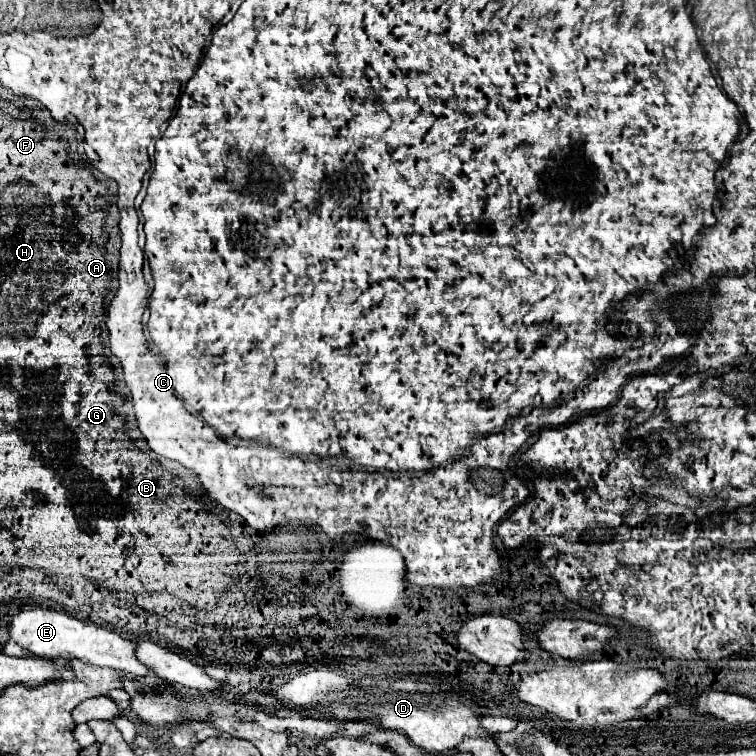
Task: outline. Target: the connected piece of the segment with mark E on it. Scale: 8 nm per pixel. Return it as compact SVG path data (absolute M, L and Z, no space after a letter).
M47 608L21 610L19 614L11 616L11 620L7 624L7 632L9 632L9 640L13 640L19 648L23 648L25 652L39 656L39 658L59 658L59 656L63 656L65 660L79 658L87 664L107 666L107 668L129 672L137 678L143 678L149 674L149 668L145 668L135 658L135 654L133 654L135 644L131 640L121 638L117 632L113 632L109 628L81 622L63 612L55 612L55 610L47 610Z

